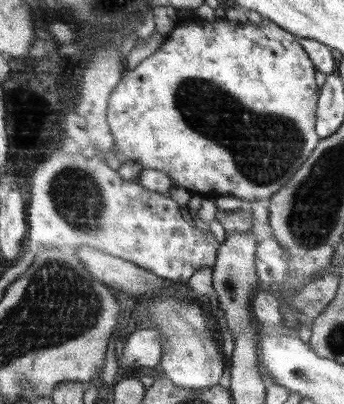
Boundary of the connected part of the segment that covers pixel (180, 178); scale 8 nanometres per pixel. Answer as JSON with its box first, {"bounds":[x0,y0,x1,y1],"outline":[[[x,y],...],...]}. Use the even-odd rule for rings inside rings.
{"bounds":[107,16,320,204],"outline":[[[198,16],[182,19],[165,37],[154,54],[139,62],[134,70],[123,71],[123,78],[112,90],[113,93],[108,101],[107,123],[113,134],[113,139],[118,145],[118,153],[123,154],[128,160],[134,160],[144,169],[165,172],[174,185],[183,186],[192,194],[213,195],[216,198],[229,194],[242,199],[246,204],[251,204],[259,199],[269,200],[293,177],[299,166],[310,156],[319,143],[320,138],[315,131],[316,103],[319,99],[319,88],[315,84],[315,71],[315,66],[299,43],[298,37],[286,32],[267,18],[263,19],[260,26],[256,26],[250,21],[242,23],[230,21],[227,18],[216,18],[213,22]]]}

